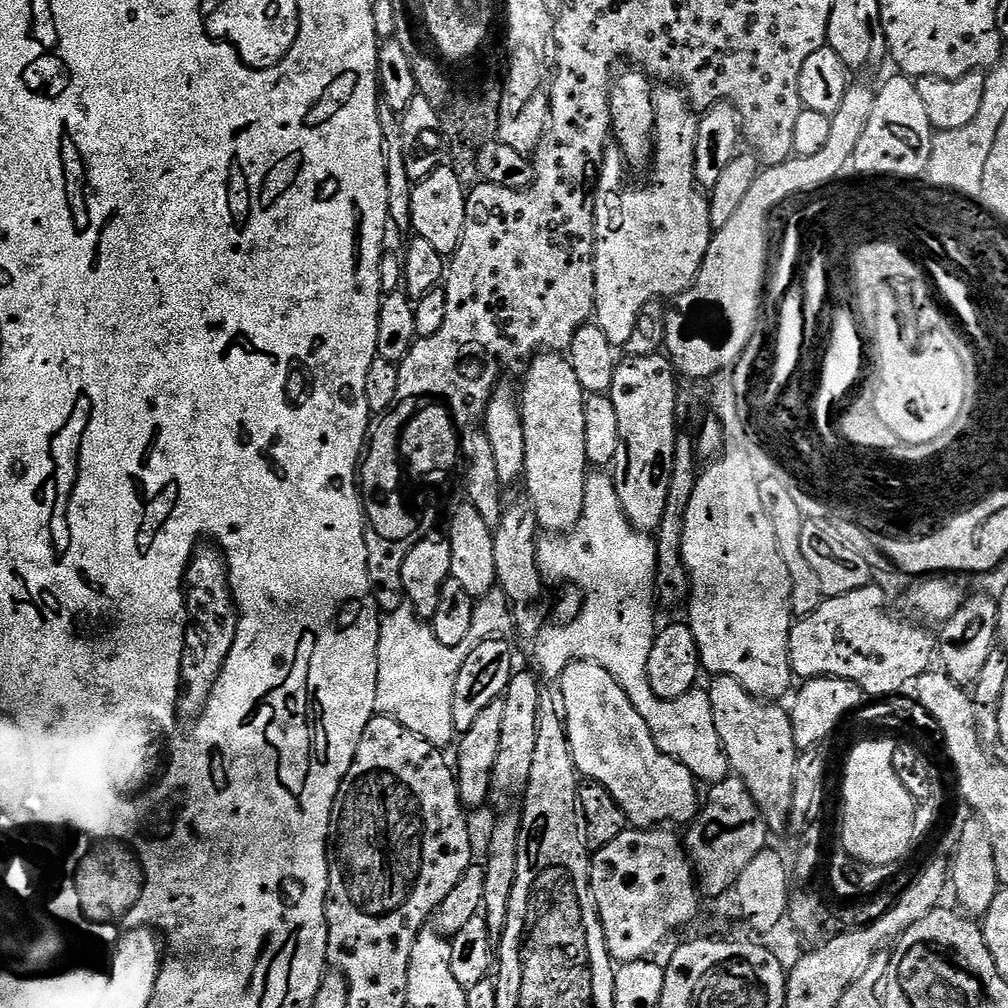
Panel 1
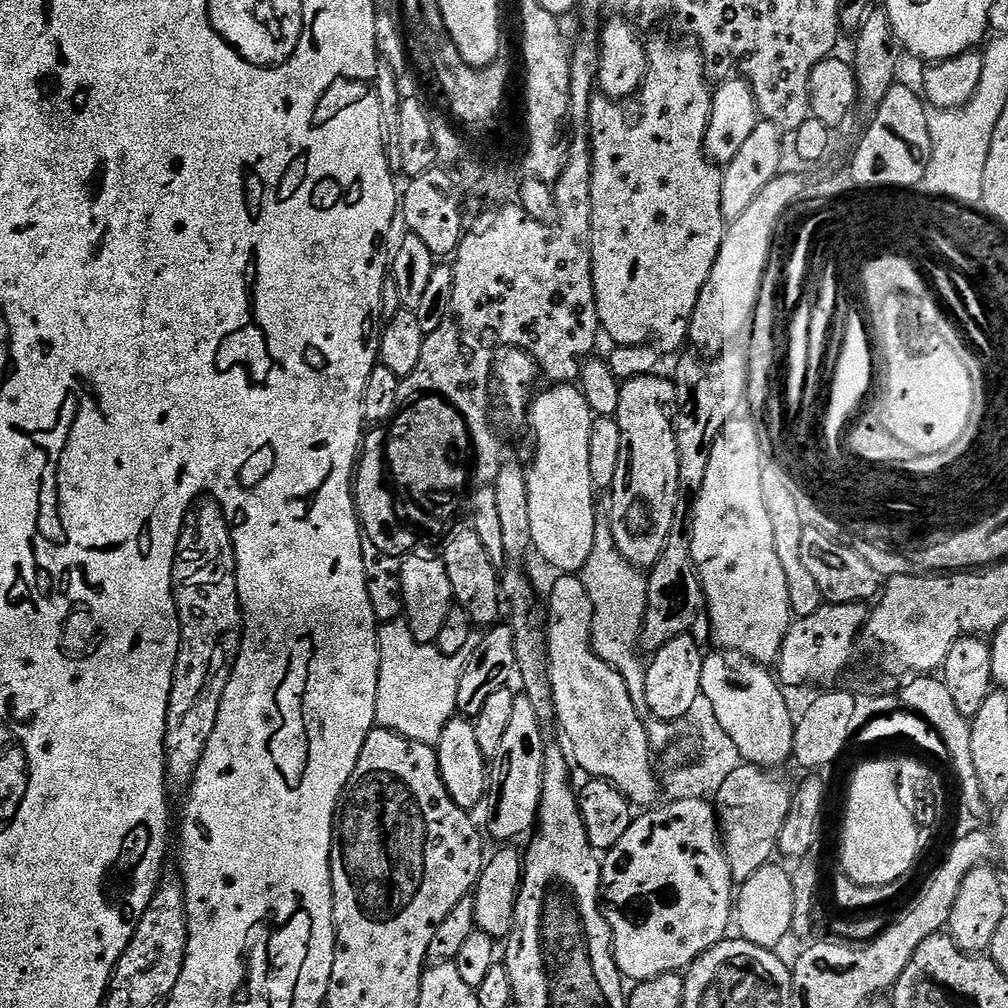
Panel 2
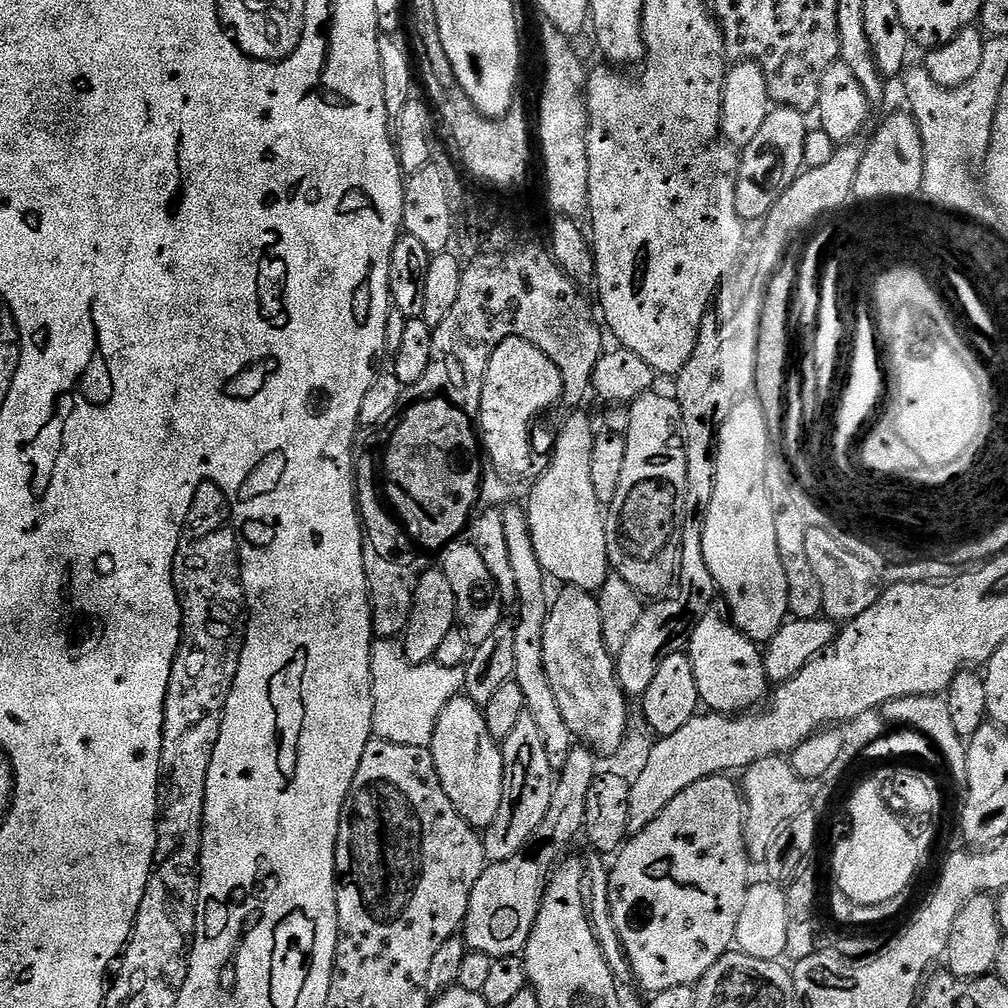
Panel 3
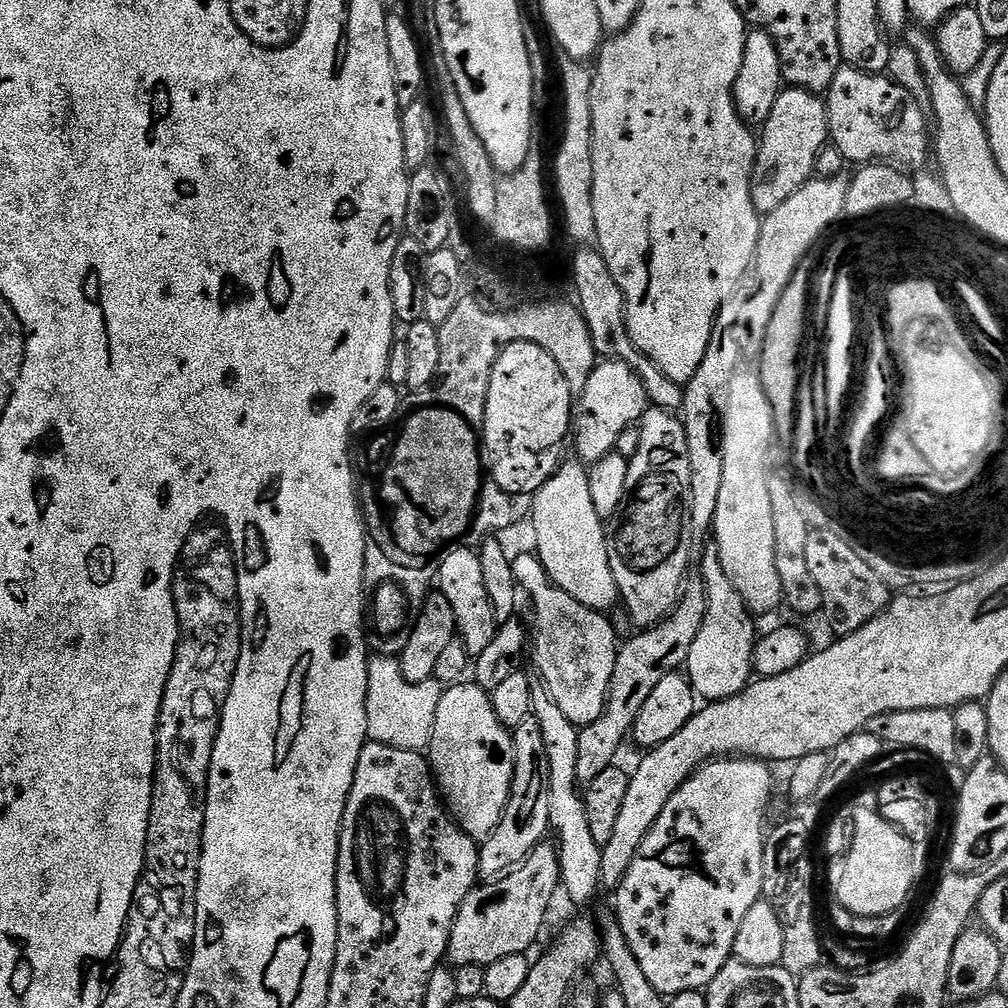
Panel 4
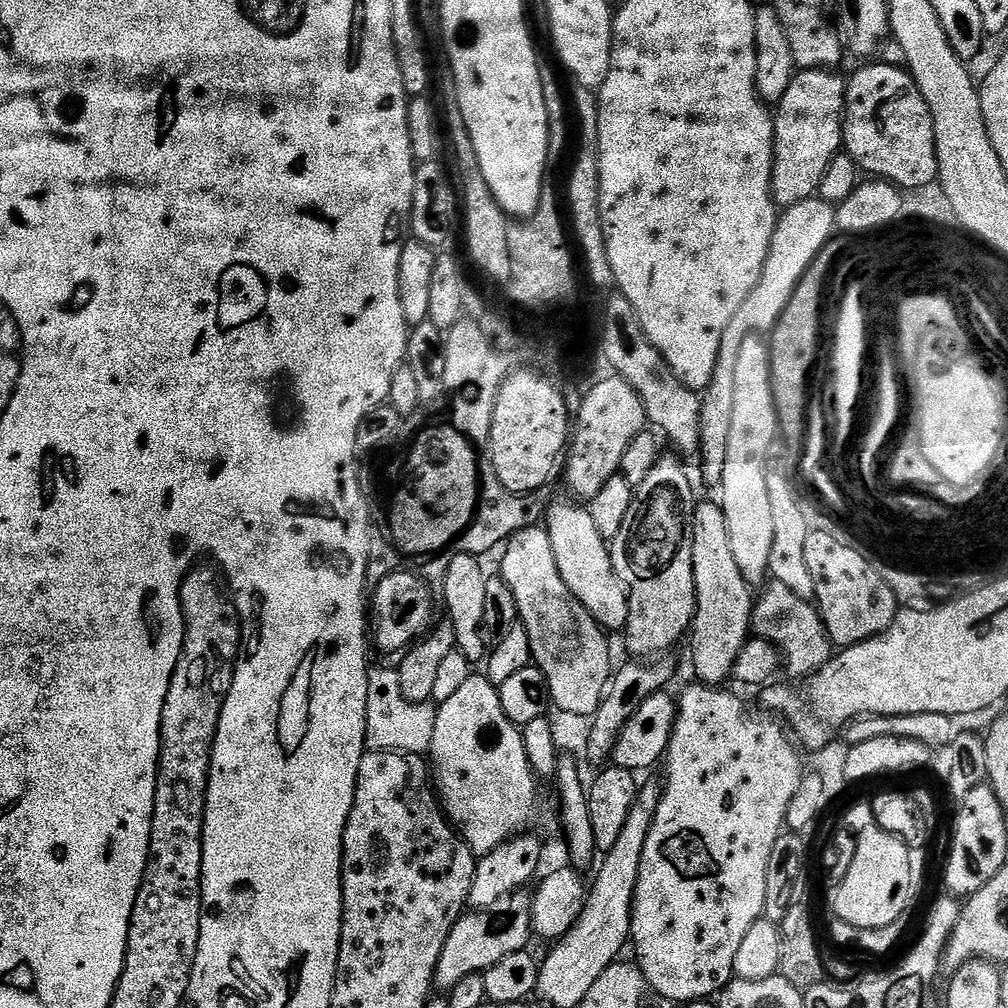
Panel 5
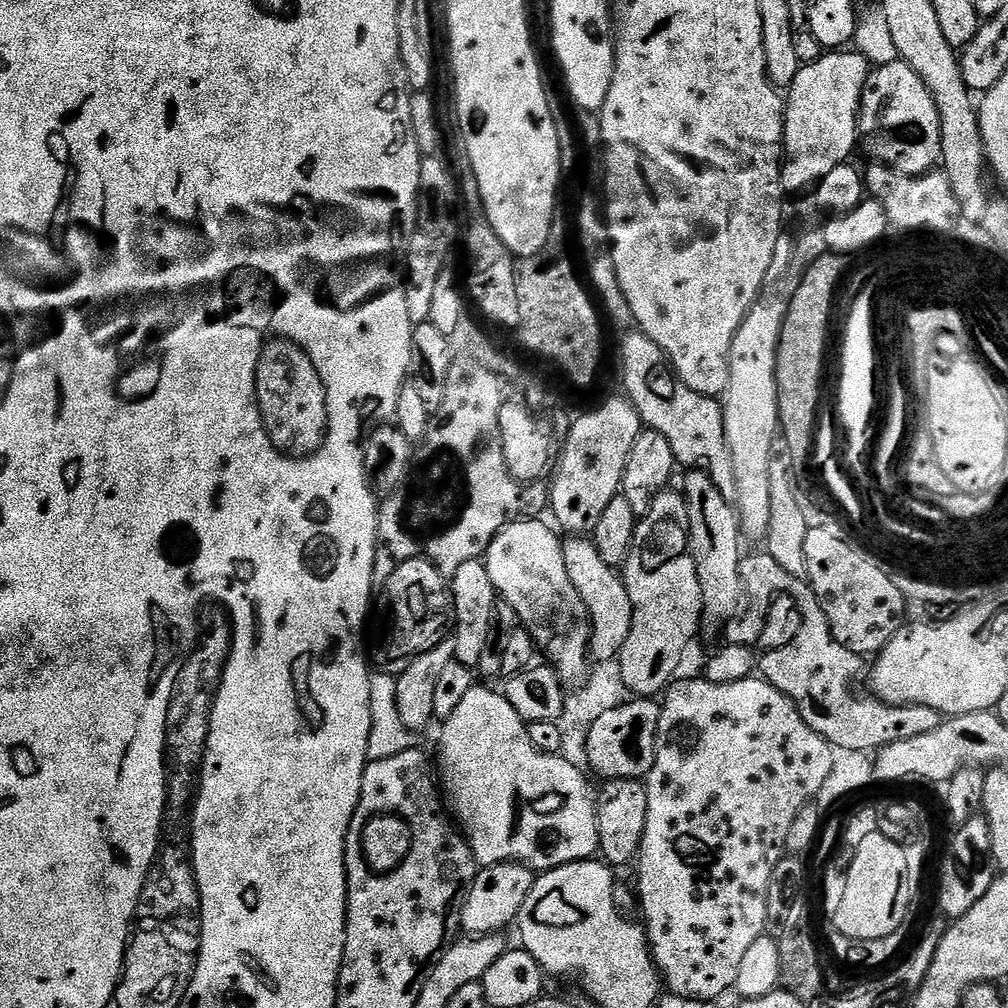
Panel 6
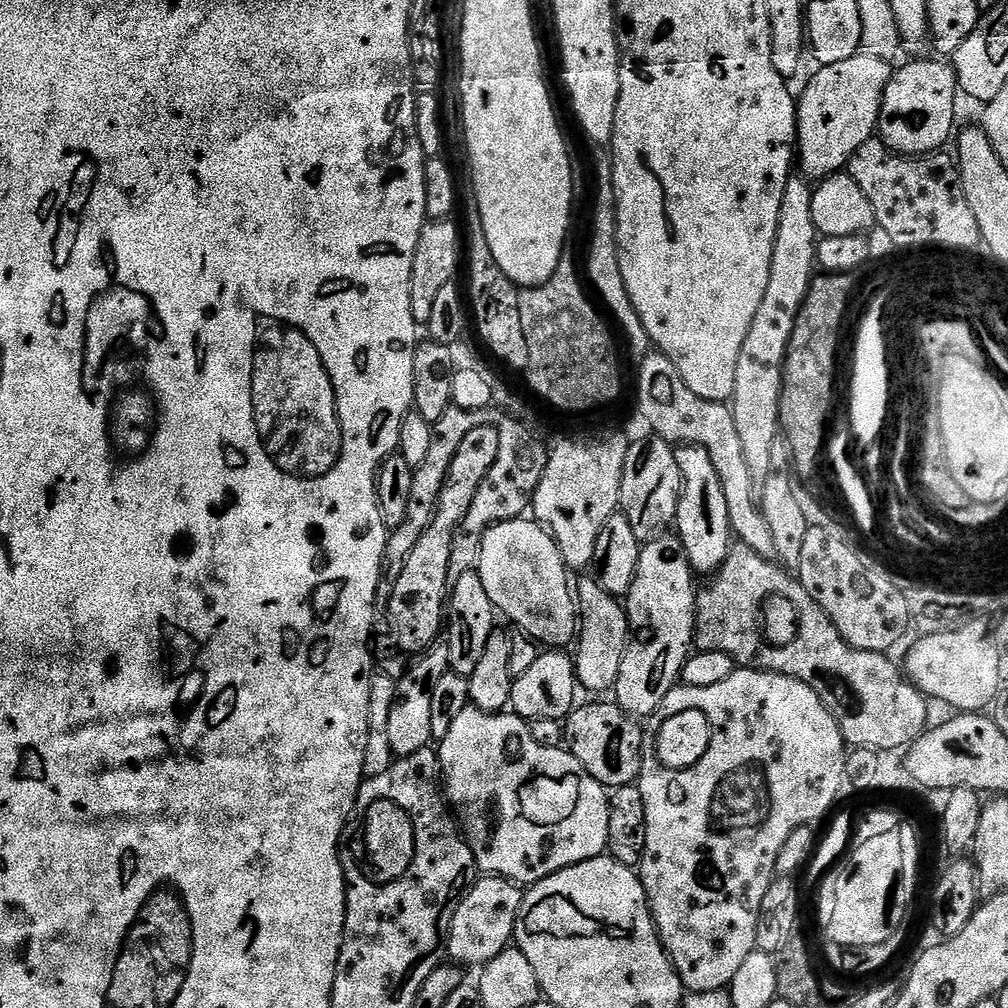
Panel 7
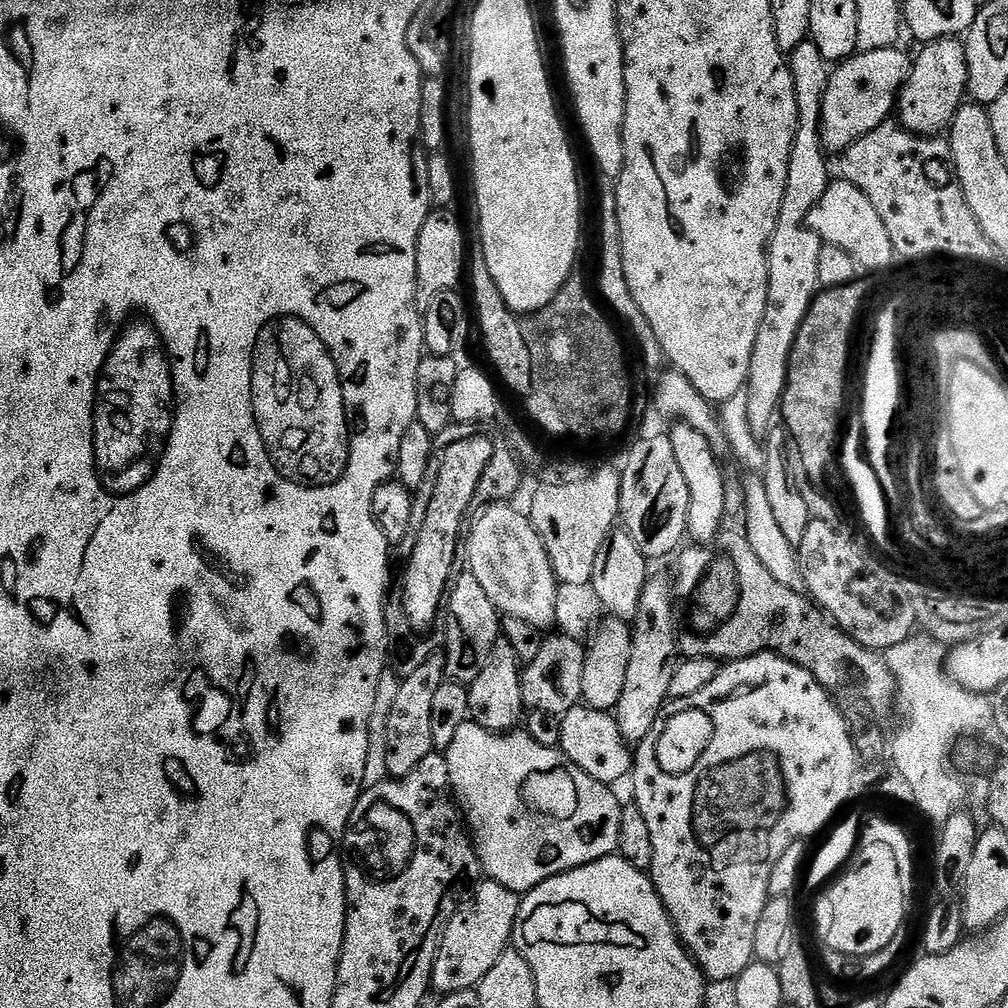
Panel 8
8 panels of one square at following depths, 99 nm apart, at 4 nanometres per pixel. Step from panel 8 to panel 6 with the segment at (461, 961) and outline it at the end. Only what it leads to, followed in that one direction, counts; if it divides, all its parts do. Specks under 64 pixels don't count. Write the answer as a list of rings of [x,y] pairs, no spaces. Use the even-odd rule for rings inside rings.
[[[508,860],[505,864],[490,864],[481,867],[476,873],[474,882],[468,887],[467,896],[464,897],[464,909],[460,911],[461,929],[473,937],[478,937],[500,934],[505,931],[503,928],[507,924],[508,927],[515,925],[516,918],[522,910],[522,902],[526,902],[536,878],[537,873],[533,872],[532,869],[525,866],[525,864],[515,864],[512,860]]]

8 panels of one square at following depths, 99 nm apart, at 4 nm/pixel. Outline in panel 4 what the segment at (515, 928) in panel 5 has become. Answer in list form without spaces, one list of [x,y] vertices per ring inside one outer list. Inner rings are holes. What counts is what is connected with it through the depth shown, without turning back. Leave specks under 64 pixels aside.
[[[541,842],[524,863],[508,875],[472,889],[454,918],[447,954],[453,965],[487,966],[498,962],[498,958],[523,956],[529,951],[527,948],[539,938],[548,907],[561,887],[560,854],[555,843],[548,843]]]

